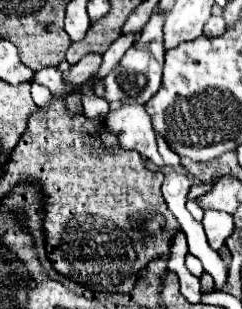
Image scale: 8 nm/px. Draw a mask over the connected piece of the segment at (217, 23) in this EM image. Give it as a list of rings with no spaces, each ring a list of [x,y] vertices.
[[[212,16],[210,20],[208,20],[208,24],[204,26],[204,34],[206,36],[220,36],[220,34],[224,34],[224,30],[226,30],[226,22],[224,22],[224,18],[222,16]]]

